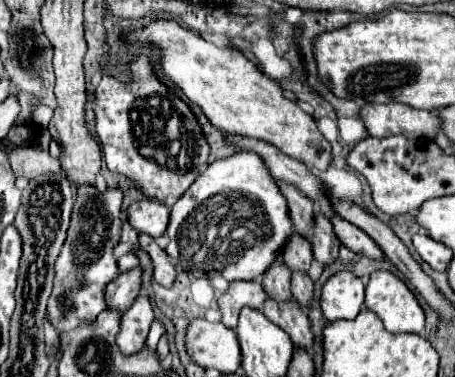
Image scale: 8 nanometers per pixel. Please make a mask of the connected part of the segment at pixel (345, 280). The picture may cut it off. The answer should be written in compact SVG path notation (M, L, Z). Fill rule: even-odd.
M340 271L332 275L322 289L322 311L328 321L354 319L364 305L364 289L360 277L352 271Z

